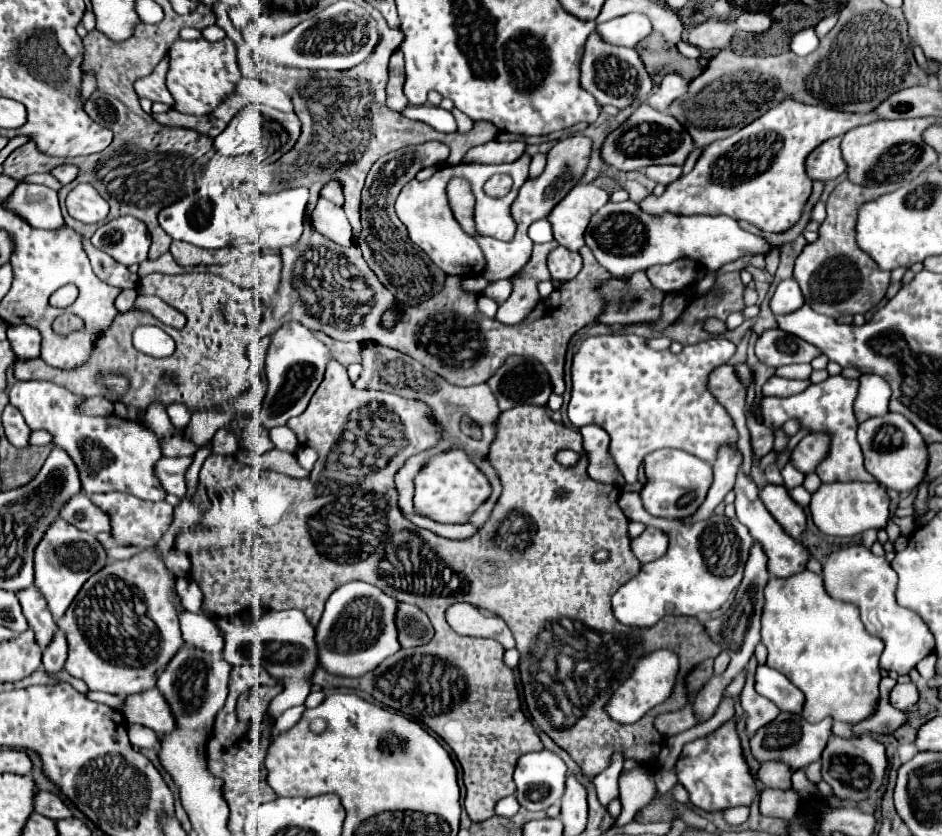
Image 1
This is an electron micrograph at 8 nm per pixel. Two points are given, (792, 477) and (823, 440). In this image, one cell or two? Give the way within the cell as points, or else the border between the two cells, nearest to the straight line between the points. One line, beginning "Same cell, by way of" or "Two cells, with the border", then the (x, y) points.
Two cells, with the border (790, 461), (800, 472), (806, 475)

